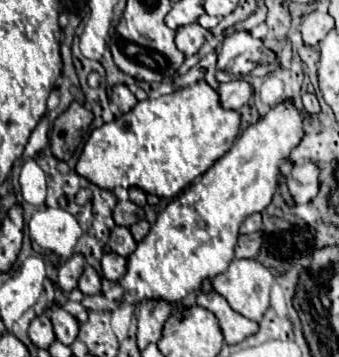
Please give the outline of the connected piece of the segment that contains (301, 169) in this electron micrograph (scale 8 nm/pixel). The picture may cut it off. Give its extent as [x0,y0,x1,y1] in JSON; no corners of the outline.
[285,162,319,204]

